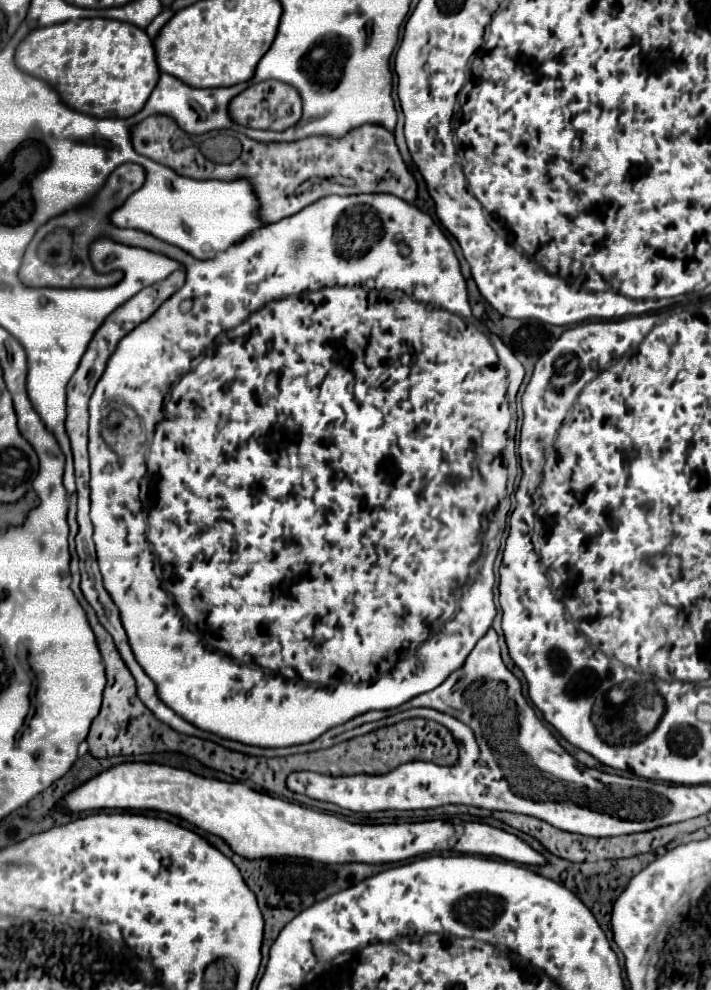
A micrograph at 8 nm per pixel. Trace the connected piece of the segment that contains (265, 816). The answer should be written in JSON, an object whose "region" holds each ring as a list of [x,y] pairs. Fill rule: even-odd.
{"region":[[[128,762],[118,764],[96,778],[88,780],[74,792],[70,792],[62,800],[62,808],[70,808],[72,812],[96,810],[96,808],[122,808],[122,810],[160,810],[188,820],[190,824],[216,834],[228,842],[228,846],[244,858],[270,858],[270,856],[300,856],[324,864],[344,864],[344,862],[400,862],[420,854],[430,854],[432,850],[448,850],[448,840],[454,834],[454,826],[444,820],[428,820],[428,822],[404,822],[404,824],[350,824],[334,814],[314,812],[310,808],[302,808],[298,804],[290,804],[286,800],[256,792],[242,782],[220,782],[212,778],[196,776],[188,770],[178,770],[162,764],[146,764],[146,762]]]}

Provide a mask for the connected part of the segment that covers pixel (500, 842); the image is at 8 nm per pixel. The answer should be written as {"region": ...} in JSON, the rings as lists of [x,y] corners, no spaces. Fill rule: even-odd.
{"region":[[[468,822],[468,834],[464,832],[462,838],[456,840],[454,850],[462,854],[476,854],[476,856],[494,856],[510,862],[520,864],[544,864],[544,856],[532,850],[524,840],[518,836],[494,828],[490,824]]]}

